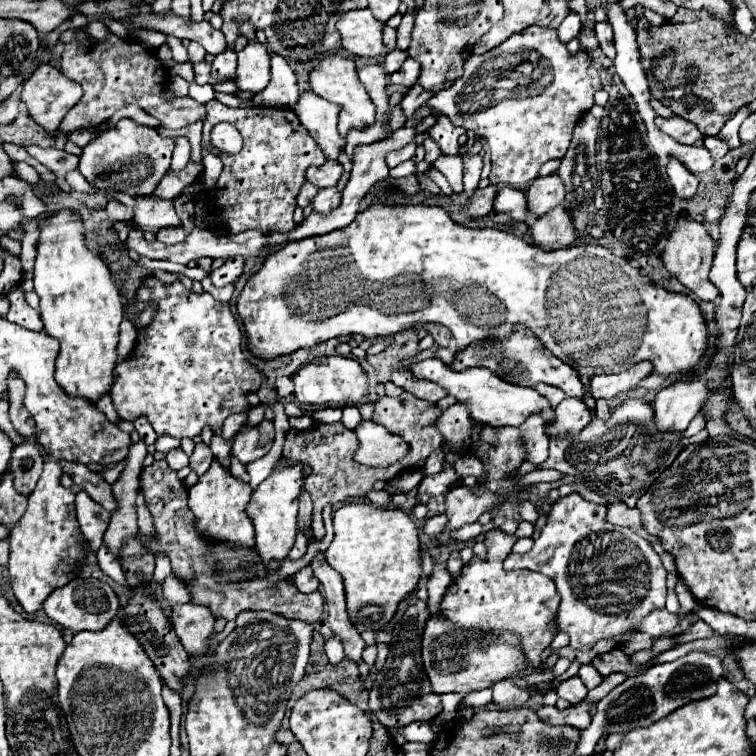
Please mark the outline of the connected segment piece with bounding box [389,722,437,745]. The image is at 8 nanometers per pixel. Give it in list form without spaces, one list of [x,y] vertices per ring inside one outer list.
[[[415,722],[408,726],[391,729],[391,735],[403,733],[408,742],[422,742],[432,745],[436,739],[437,734],[433,732],[431,726],[426,722]]]

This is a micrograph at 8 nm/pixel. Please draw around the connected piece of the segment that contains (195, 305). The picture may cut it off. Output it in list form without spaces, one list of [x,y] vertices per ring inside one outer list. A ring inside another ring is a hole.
[[[147,275],[141,279],[141,287],[137,289],[131,305],[125,309],[125,315],[137,327],[137,343],[129,357],[115,367],[111,399],[121,419],[135,421],[137,417],[147,417],[157,435],[193,439],[195,435],[201,435],[205,425],[209,425],[215,435],[221,435],[223,421],[229,415],[249,411],[251,405],[247,403],[245,395],[259,389],[263,375],[253,365],[249,365],[241,351],[241,329],[231,313],[229,303],[215,301],[209,293],[195,293],[181,281],[165,285],[157,277]],[[147,303],[151,303],[157,313],[151,323],[139,325],[139,311],[145,311]]]

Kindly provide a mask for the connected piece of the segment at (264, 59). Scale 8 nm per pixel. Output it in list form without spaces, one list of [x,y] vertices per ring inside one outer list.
[[[249,39],[247,47],[239,51],[239,67],[235,85],[241,91],[259,93],[269,83],[269,55],[257,39]]]

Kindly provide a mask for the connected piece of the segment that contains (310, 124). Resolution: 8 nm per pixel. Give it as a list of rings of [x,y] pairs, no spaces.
[[[313,91],[299,97],[293,109],[303,127],[307,127],[309,135],[323,149],[327,159],[337,159],[345,149],[345,137],[337,131],[337,113],[339,107],[335,103],[327,103],[327,99],[315,95]]]

